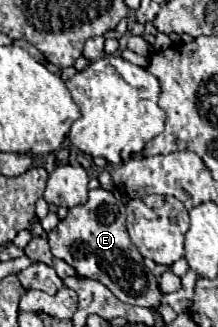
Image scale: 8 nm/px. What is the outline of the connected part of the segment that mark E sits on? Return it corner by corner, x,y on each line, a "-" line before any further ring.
98,187
90,191
90,199
84,205
68,209
64,221
48,233
52,255
72,265
80,277
96,279
104,283
122,303
156,307
160,305
162,291
158,289
154,273
144,267
144,257
132,245
126,231
126,205
110,191

